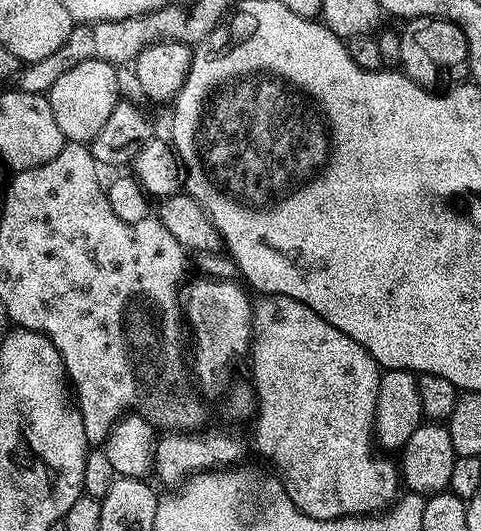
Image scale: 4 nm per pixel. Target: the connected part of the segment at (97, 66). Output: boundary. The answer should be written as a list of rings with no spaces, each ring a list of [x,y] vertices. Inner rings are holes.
[[[85,60],[85,64],[77,64],[77,68],[69,68],[69,72],[64,72],[46,96],[64,139],[67,142],[90,144],[109,120],[113,108],[117,108],[121,101],[117,88],[117,69],[105,60]]]

